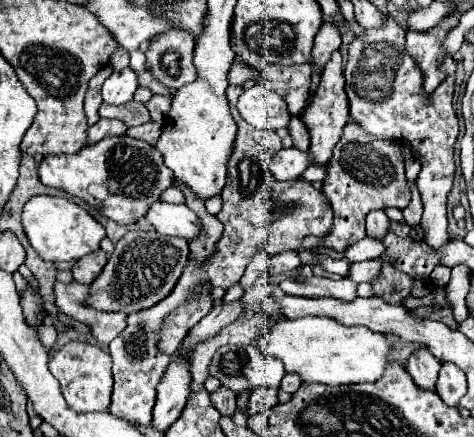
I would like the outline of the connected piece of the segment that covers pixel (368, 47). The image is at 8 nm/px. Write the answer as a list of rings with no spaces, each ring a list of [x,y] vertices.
[[[388,16],[388,22],[380,30],[366,30],[362,40],[354,40],[350,44],[348,62],[344,66],[346,76],[346,96],[350,100],[350,118],[362,126],[362,130],[370,132],[372,136],[396,140],[404,146],[412,146],[420,152],[422,170],[418,174],[418,190],[422,194],[424,214],[420,226],[424,228],[424,242],[428,246],[442,248],[450,242],[448,234],[448,220],[446,220],[446,196],[452,188],[454,178],[454,142],[458,138],[458,118],[452,108],[452,94],[454,94],[454,76],[448,76],[436,92],[432,92],[430,98],[422,92],[422,72],[416,66],[416,62],[410,58],[410,54],[404,48],[404,30],[394,22],[392,16]]]

